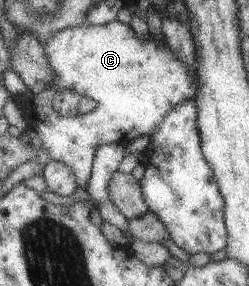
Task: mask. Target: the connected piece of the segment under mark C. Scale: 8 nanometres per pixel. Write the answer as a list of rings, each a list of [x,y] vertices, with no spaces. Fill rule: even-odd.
[[[114,21],[105,25],[67,28],[58,32],[56,38],[45,47],[56,74],[56,84],[46,92],[32,92],[27,97],[19,98],[19,102],[25,108],[29,127],[38,131],[38,136],[42,139],[41,149],[49,154],[51,161],[68,164],[78,176],[82,188],[88,189],[93,179],[98,150],[104,144],[127,144],[142,136],[156,136],[170,112],[182,108],[182,104],[190,104],[190,100],[198,100],[201,84],[197,72],[190,68],[190,64],[186,64],[186,60],[177,56],[178,52],[174,52],[174,48],[167,41],[158,40],[156,36],[142,37],[131,23]],[[68,91],[96,99],[100,106],[88,112],[82,119],[74,119],[70,114],[64,116],[56,110],[56,98],[60,93]]]

